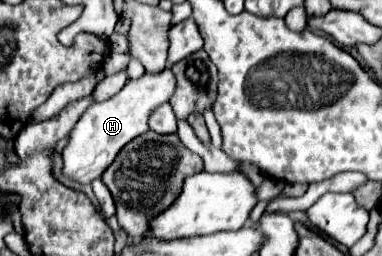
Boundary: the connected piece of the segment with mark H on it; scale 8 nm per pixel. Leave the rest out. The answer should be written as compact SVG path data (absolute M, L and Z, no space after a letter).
M165 68L163 72L153 76L145 72L141 78L135 80L131 78L127 80L125 88L111 100L91 104L75 124L71 132L71 142L63 150L65 174L81 184L91 184L91 180L99 178L127 142L149 130L149 116L153 108L159 108L161 104L169 102L173 92L175 92L175 76L171 68Z

